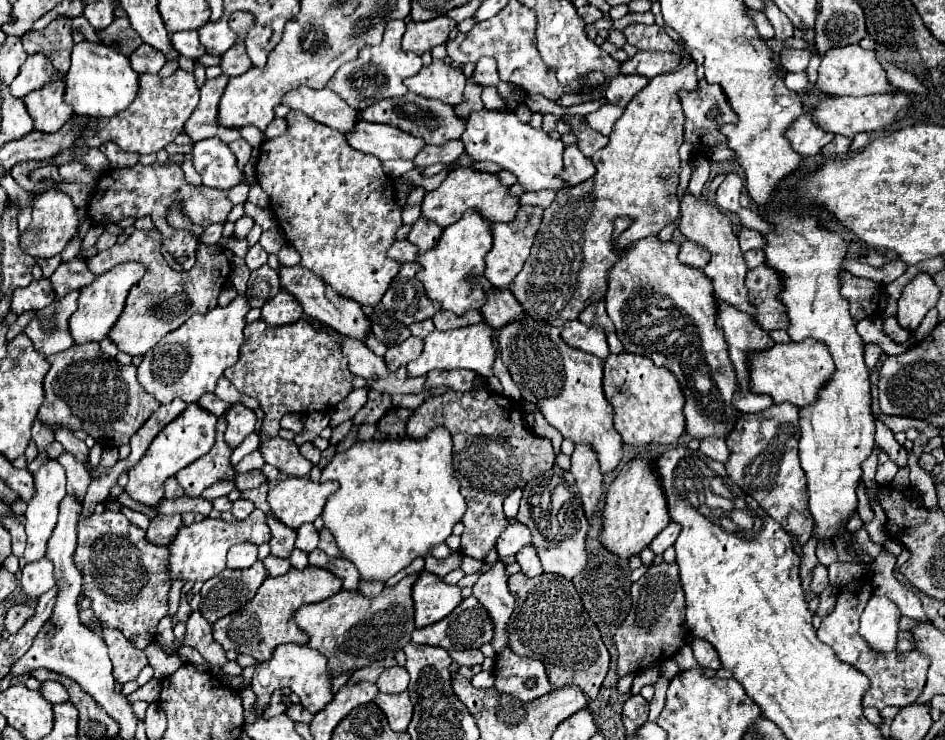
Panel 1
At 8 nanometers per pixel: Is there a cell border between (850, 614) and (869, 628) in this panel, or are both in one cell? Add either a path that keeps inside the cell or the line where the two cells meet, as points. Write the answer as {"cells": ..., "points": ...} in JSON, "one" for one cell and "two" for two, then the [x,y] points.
{"cells":"two","points":[[873,595],[860,618],[860,636],[876,652],[884,653],[897,649]]}

